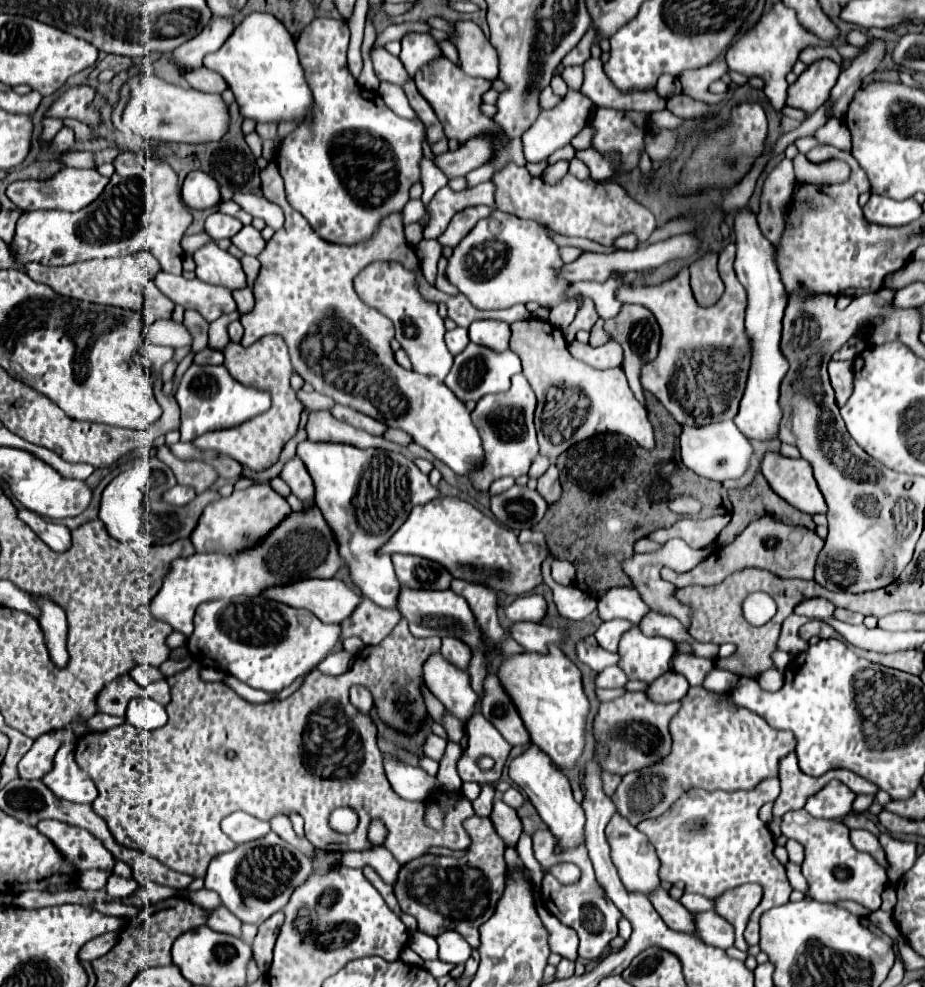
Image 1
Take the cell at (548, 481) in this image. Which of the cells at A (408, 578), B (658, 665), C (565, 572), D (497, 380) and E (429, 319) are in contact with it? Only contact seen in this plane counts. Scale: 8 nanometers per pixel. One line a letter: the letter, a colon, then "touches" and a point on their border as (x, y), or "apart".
A: apart
B: apart
C: apart
D: apart
E: apart

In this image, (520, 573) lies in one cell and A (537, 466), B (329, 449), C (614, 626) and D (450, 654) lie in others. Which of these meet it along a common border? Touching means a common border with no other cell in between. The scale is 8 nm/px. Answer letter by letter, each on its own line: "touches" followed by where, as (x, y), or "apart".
A: apart
B: touches (403, 523)
C: apart
D: apart

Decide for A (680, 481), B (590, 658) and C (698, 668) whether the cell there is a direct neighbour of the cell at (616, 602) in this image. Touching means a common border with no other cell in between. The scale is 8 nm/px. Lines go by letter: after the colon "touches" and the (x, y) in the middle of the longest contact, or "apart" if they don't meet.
A: touches (614, 587)
B: apart
C: apart

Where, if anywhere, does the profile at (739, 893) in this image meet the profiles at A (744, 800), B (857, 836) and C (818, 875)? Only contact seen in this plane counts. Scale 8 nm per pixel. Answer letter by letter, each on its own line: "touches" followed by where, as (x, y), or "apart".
A: touches (753, 910)
B: apart
C: apart

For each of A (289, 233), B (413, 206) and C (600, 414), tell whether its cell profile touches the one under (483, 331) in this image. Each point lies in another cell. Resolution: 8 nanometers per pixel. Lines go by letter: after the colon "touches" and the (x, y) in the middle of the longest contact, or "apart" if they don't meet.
A: touches (488, 318)
B: apart
C: touches (510, 336)

